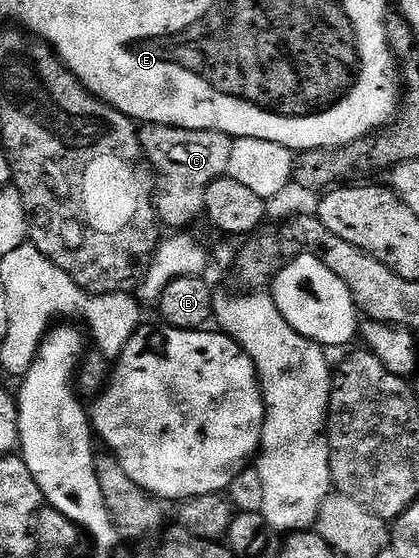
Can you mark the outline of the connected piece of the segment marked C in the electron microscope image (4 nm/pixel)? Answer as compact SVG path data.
M142 124L139 129L141 146L145 152L145 158L153 166L155 174L155 204L157 206L157 220L162 226L170 225L170 230L181 231L198 216L205 212L205 200L207 199L207 187L215 183L215 179L226 176L231 163L231 147L233 141L226 133L220 133L217 129L180 129L174 125L150 125Z

